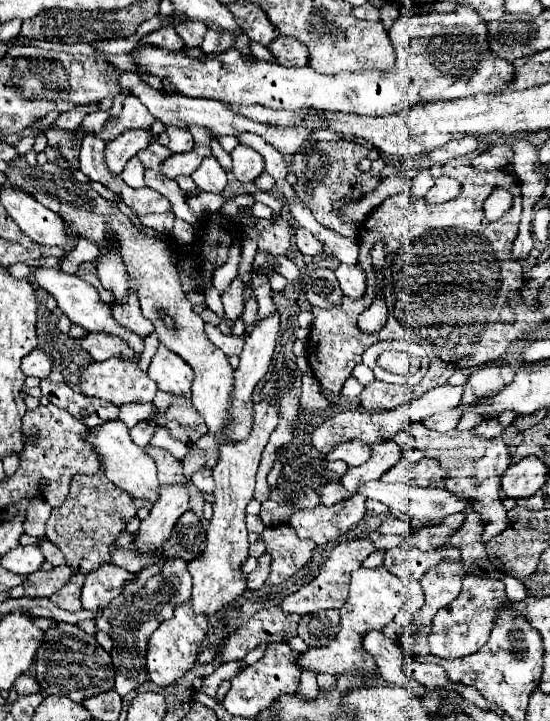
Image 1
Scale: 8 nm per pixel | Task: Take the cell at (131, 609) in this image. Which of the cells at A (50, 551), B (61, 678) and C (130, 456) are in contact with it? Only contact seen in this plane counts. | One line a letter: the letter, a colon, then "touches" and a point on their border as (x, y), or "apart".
A: apart
B: touches (113, 668)
C: apart

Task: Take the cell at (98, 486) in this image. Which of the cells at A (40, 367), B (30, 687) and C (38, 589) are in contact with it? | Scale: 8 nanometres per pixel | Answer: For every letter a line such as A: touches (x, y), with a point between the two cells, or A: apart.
A: apart
B: apart
C: touches (71, 567)

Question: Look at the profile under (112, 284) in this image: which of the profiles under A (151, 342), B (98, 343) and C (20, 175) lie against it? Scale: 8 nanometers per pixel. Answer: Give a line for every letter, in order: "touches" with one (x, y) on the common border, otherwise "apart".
A: apart
B: apart
C: touches (120, 261)

